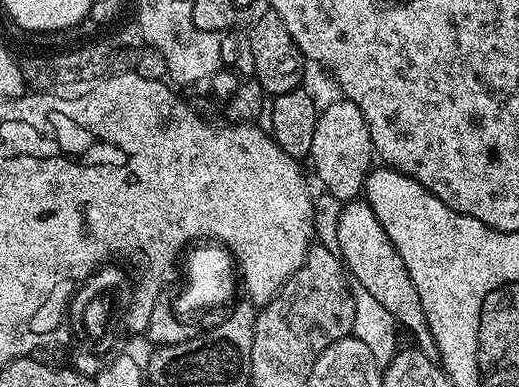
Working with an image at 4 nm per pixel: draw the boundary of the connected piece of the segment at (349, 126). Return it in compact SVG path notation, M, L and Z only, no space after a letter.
M337 98L337 101L318 113L309 160L313 162L313 168L324 185L324 191L335 196L342 204L356 200L362 195L375 153L370 128L362 111L353 102Z

